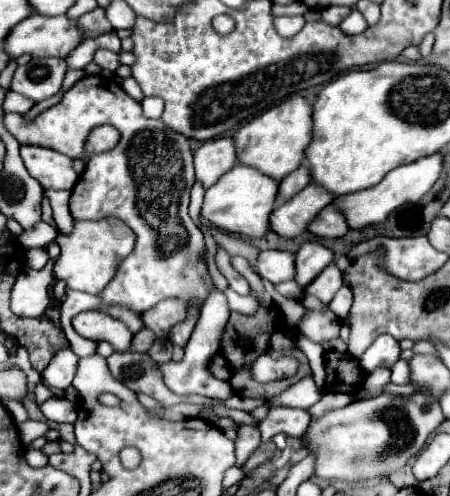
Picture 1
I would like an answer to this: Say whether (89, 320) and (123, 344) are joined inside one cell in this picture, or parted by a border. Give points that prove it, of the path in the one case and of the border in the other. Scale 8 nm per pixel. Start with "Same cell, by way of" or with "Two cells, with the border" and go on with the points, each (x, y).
Same cell, by way of (105, 329)

